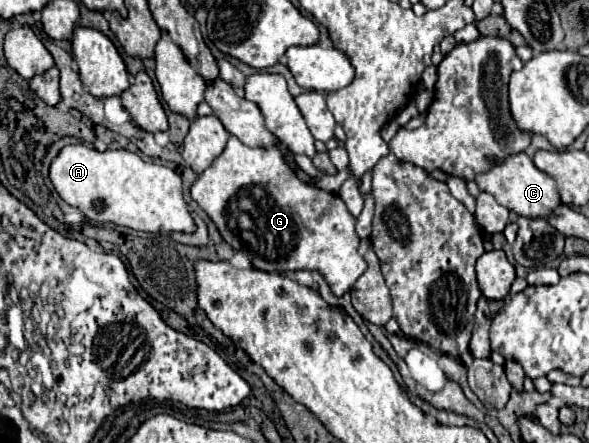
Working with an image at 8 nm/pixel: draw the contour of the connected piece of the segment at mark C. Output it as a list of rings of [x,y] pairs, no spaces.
[[[525,152],[511,154],[505,160],[499,160],[499,162],[491,164],[491,168],[487,172],[477,174],[475,182],[483,192],[493,194],[495,200],[501,206],[505,206],[505,208],[509,208],[509,210],[513,210],[513,212],[517,212],[521,216],[547,218],[561,204],[555,180],[551,176],[547,176],[545,172],[537,170],[533,160]]]

